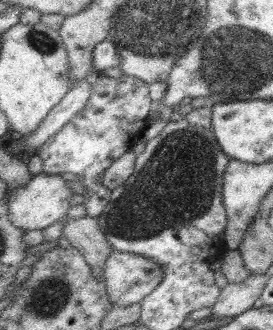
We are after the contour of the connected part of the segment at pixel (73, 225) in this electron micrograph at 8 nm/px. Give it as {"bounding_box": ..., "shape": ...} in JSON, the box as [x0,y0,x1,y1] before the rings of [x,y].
{"bounding_box":[60,216,113,278],"shape":[[[65,216],[60,221],[63,223],[61,236],[83,255],[84,261],[91,267],[94,278],[102,278],[104,262],[109,258],[113,248],[99,230],[96,218],[84,216],[77,220],[69,220]]]}

